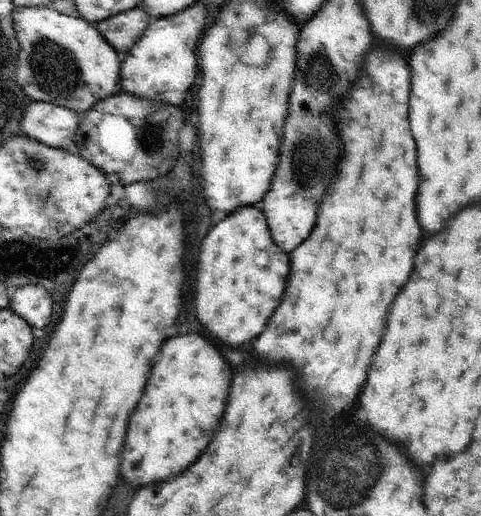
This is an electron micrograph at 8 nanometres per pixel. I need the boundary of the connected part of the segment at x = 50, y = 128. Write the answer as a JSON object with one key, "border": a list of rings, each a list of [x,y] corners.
{"border":[[[31,100],[21,117],[18,132],[49,148],[78,154],[75,133],[81,120],[82,115],[64,106]]]}

